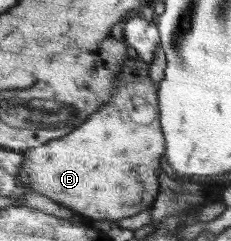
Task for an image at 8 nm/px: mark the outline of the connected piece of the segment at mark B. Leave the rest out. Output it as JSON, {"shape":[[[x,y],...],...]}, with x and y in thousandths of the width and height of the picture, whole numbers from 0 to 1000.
{"shape":[[[550,220],[550,249],[524,274],[524,295],[506,307],[506,332],[489,349],[489,386],[481,415],[463,423],[450,440],[433,444],[407,473],[394,473],[338,531],[325,531],[303,556],[277,560],[268,573],[247,573],[242,581],[221,581],[199,598],[130,618],[100,635],[104,680],[95,680],[95,714],[87,730],[69,734],[74,768],[82,776],[78,801],[91,788],[91,768],[100,776],[121,776],[130,788],[216,822],[225,838],[260,855],[281,855],[299,863],[338,900],[351,900],[372,925],[394,925],[411,917],[455,917],[476,913],[489,929],[532,905],[580,900],[615,880],[615,871],[641,871],[658,863],[671,817],[684,805],[693,780],[684,755],[684,710],[701,697],[719,697],[693,685],[693,647],[710,647],[714,622],[714,581],[706,568],[706,548],[688,502],[688,448],[680,427],[680,361],[658,340],[658,328],[641,315],[641,282],[649,266],[623,257],[602,232],[593,245],[576,245]]]}

